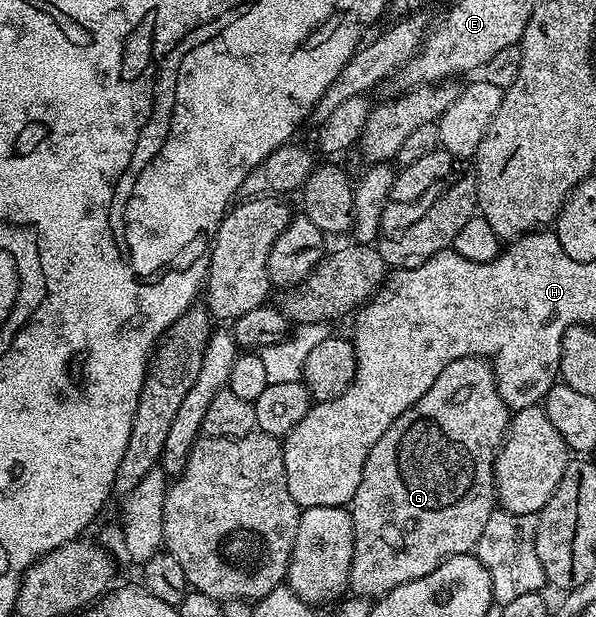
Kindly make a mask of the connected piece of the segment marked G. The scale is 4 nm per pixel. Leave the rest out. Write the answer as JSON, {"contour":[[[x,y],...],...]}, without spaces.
{"contour":[[[468,356],[443,366],[439,378],[435,378],[435,382],[431,382],[431,390],[427,390],[427,394],[423,394],[423,398],[419,398],[419,402],[415,402],[406,412],[399,414],[399,418],[395,418],[395,422],[391,422],[391,426],[385,431],[383,438],[379,438],[379,442],[375,442],[375,446],[371,446],[371,454],[367,454],[361,481],[351,501],[353,557],[351,558],[349,588],[352,595],[370,598],[386,596],[388,592],[395,590],[395,586],[403,586],[403,582],[415,582],[415,578],[423,578],[423,574],[431,574],[431,570],[435,570],[435,566],[439,566],[447,558],[464,556],[474,551],[479,542],[479,536],[483,532],[483,526],[487,525],[487,520],[495,511],[493,463],[497,457],[497,451],[501,449],[501,443],[505,440],[505,434],[509,431],[510,419],[511,409],[503,402],[503,398],[499,398],[492,363],[479,356]]]}

